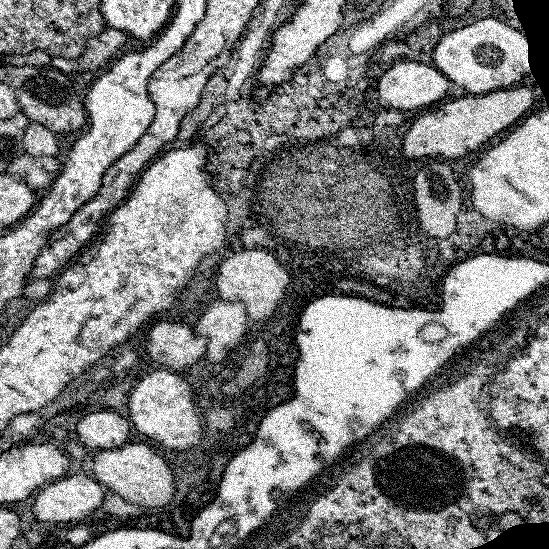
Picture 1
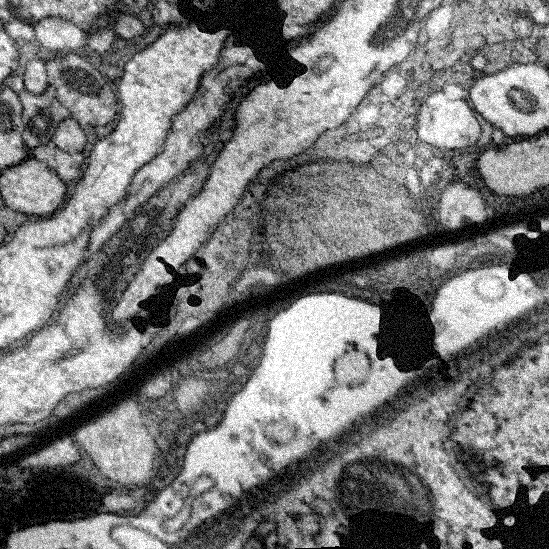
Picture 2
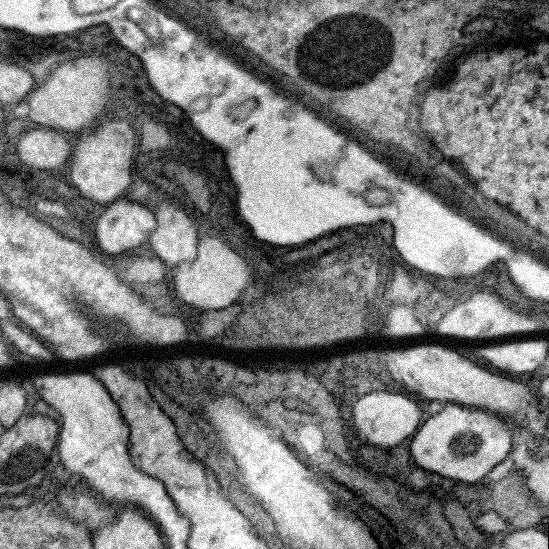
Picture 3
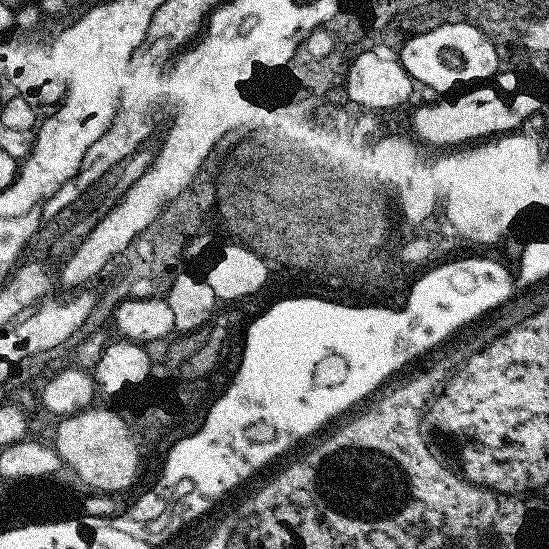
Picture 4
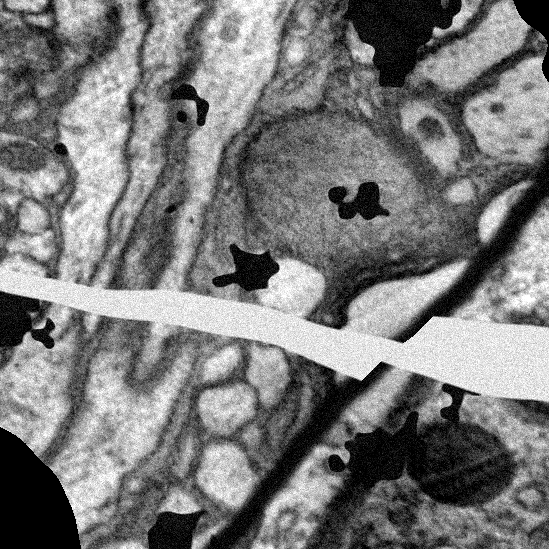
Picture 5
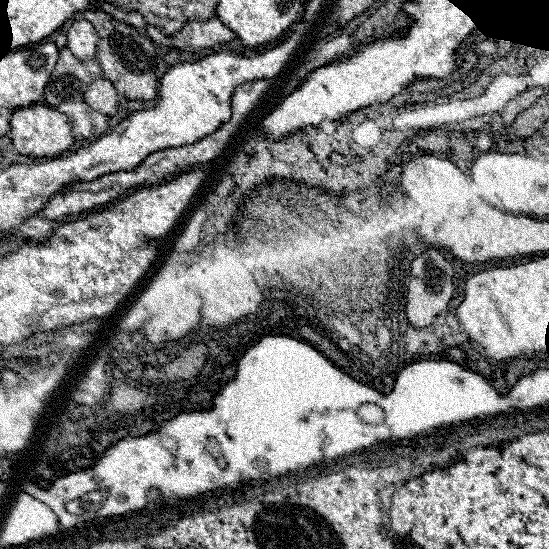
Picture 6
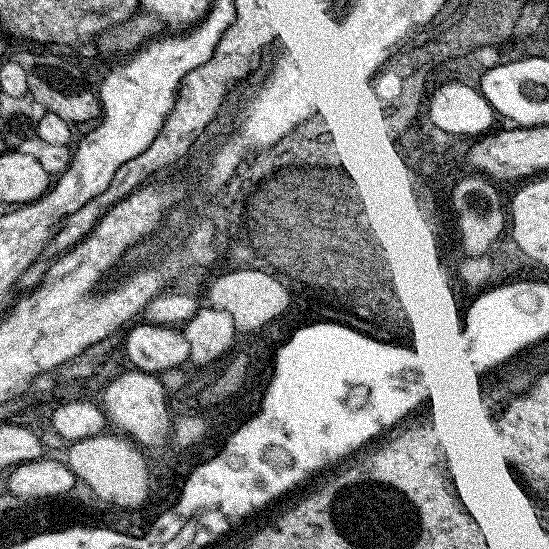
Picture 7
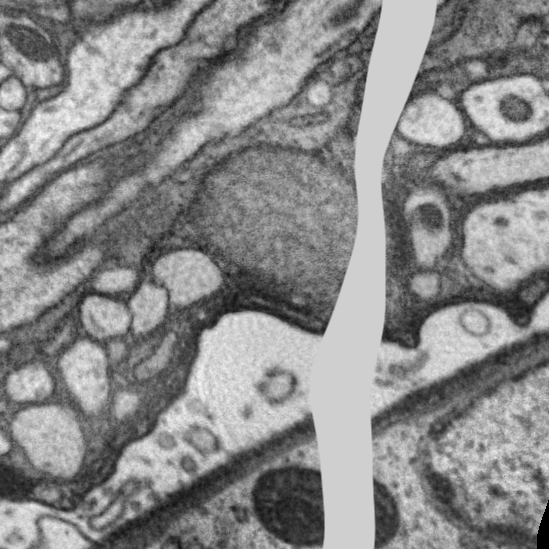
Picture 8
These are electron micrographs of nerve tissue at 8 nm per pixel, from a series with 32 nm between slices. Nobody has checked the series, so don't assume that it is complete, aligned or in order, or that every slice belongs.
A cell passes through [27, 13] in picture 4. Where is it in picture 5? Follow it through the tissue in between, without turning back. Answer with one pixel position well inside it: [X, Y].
[28, 108]

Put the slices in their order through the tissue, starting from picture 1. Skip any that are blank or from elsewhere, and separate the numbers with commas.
1, 6, 3, 7, 8, 5, 2, 4

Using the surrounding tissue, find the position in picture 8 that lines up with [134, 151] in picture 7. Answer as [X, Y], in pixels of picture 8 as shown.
[89, 122]

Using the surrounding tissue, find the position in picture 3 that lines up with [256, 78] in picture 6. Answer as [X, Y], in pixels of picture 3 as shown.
[144, 476]

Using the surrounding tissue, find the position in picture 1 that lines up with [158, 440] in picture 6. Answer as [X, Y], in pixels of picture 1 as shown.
[259, 444]

